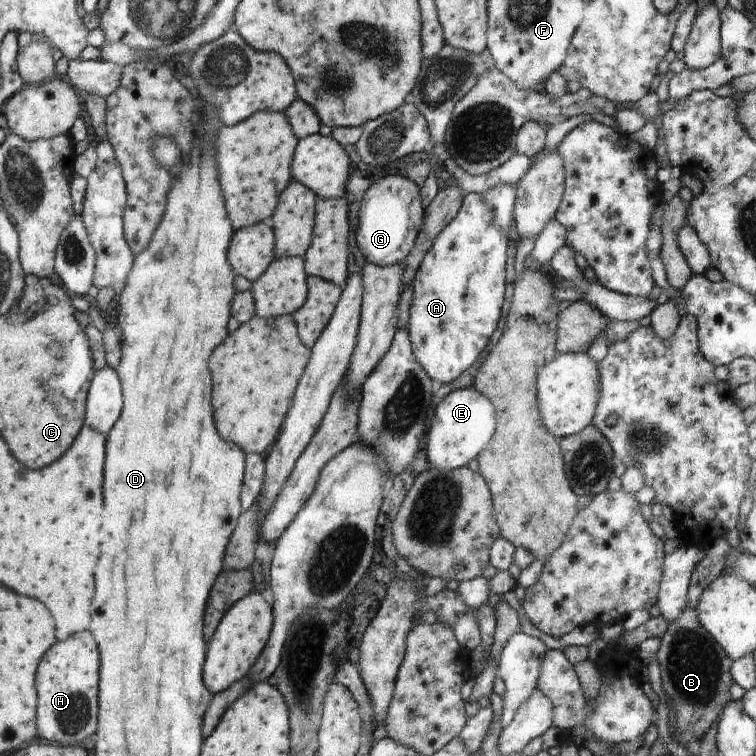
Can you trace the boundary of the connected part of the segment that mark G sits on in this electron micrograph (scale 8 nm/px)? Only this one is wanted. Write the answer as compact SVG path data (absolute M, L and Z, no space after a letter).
M386 174L374 182L362 198L356 233L358 248L376 266L398 265L410 254L423 224L424 210L414 181L399 174Z

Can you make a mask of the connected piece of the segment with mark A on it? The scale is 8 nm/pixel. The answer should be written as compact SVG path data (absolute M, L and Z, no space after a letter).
M470 192L463 198L458 216L436 236L430 250L424 255L411 283L414 295L407 326L415 358L432 376L434 382L448 384L456 380L464 370L468 370L478 360L490 336L494 334L498 320L502 316L508 241L503 228L496 226L495 212L488 206L487 199L483 195Z

